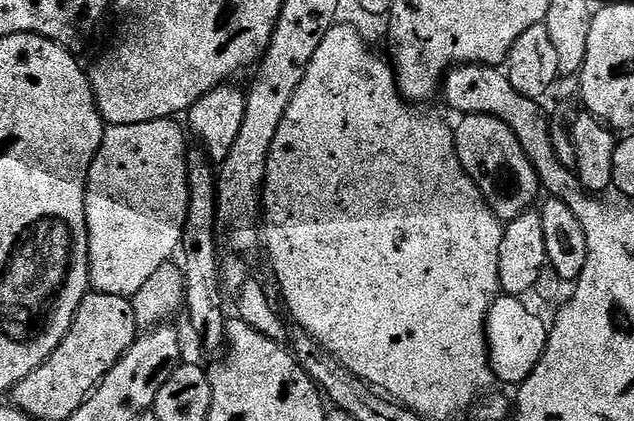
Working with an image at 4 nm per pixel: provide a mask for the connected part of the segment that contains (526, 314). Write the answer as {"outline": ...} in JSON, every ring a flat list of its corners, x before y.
{"outline":[[500,295,487,314,485,332,488,342,488,358,491,362,492,375,500,383,519,386,534,370,541,360,548,345,550,331,545,322,524,303,523,299,515,296]]}

